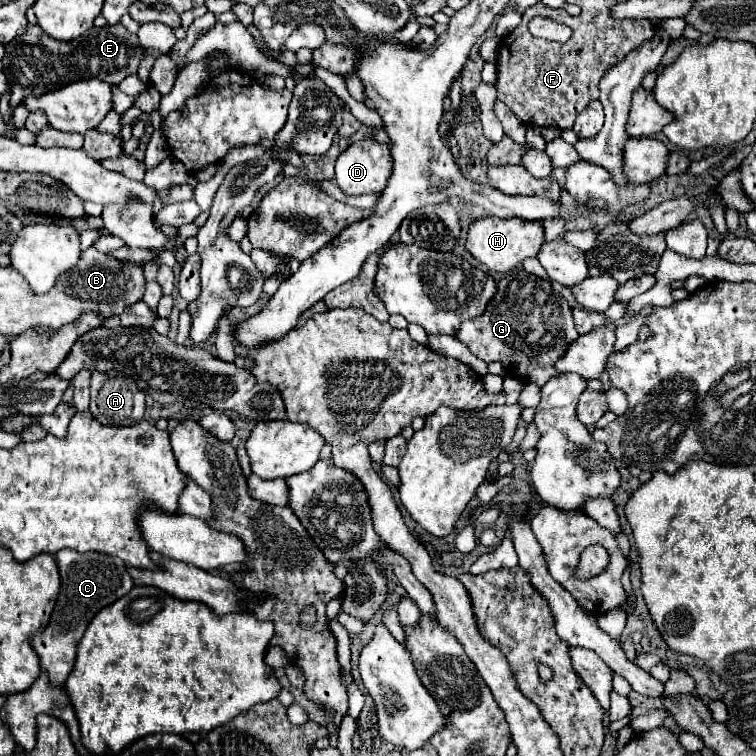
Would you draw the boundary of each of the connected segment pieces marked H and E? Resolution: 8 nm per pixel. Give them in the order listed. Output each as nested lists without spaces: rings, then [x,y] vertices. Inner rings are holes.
[[[480,217],[470,223],[466,249],[468,253],[482,263],[490,273],[510,273],[520,267],[520,263],[528,257],[536,257],[544,243],[544,229],[538,221],[524,221],[522,217]]]
[[[30,23],[24,35],[20,35],[16,41],[10,41],[6,45],[6,55],[2,59],[4,65],[2,73],[8,77],[12,87],[10,109],[14,109],[22,97],[40,97],[48,91],[62,89],[68,83],[80,79],[96,77],[106,83],[110,81],[112,85],[118,85],[124,77],[136,73],[140,65],[140,57],[142,57],[142,49],[138,45],[138,37],[128,33],[124,25],[92,27],[90,31],[86,31],[74,41],[58,41],[48,37],[42,29],[36,31],[36,25]],[[34,41],[40,41],[40,45],[34,45]]]

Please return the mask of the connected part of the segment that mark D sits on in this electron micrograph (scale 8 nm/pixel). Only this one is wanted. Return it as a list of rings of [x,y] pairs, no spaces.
[[[372,139],[352,143],[344,153],[340,153],[336,161],[336,183],[346,195],[362,195],[362,193],[380,193],[388,181],[388,173],[392,169],[392,157],[388,157],[388,145]]]

